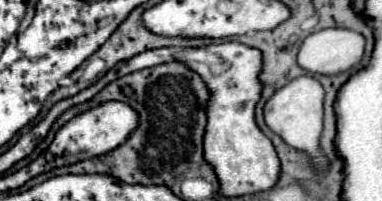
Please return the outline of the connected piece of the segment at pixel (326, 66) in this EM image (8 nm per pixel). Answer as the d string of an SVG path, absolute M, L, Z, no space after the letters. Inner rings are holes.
M327 28L305 38L297 62L309 73L337 75L351 69L363 57L365 39L349 29Z

